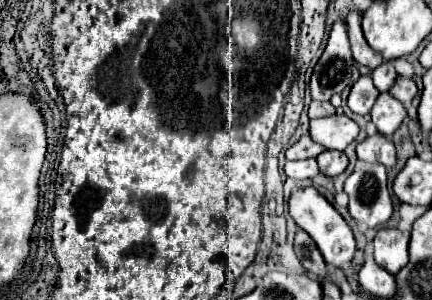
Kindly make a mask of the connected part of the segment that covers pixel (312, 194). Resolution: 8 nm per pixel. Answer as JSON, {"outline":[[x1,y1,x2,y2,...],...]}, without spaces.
{"outline":[[299,187,295,193,291,193,289,215,301,229,305,229,313,237,313,241,317,243,317,247,323,253,327,263,341,267,343,263,349,263,353,259,355,239,353,239,351,227,345,223,345,219,335,211,335,207,315,187]]}

